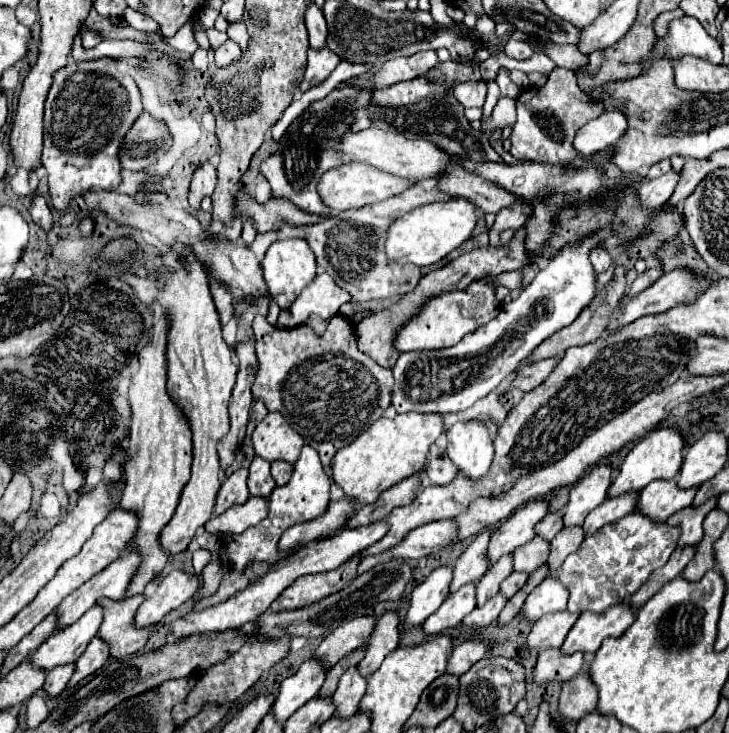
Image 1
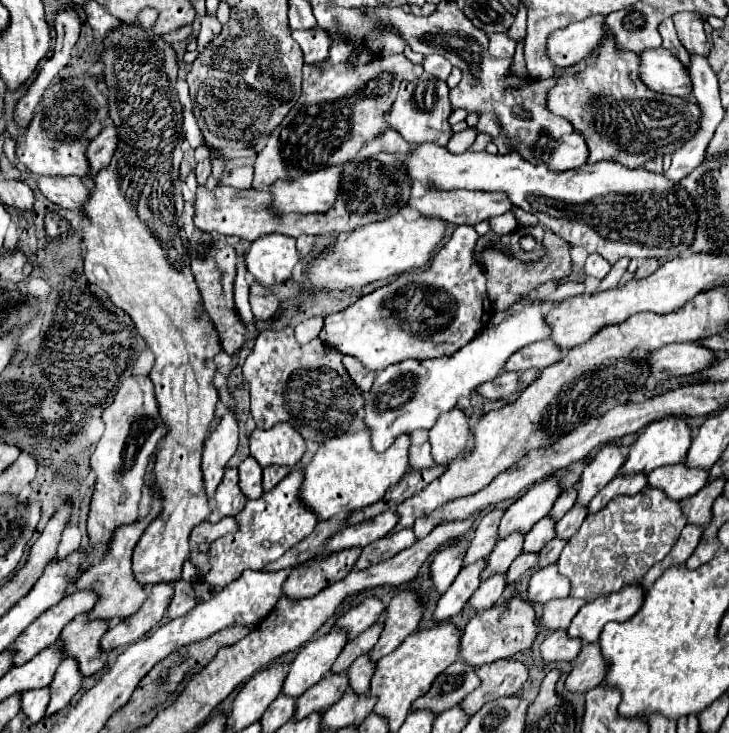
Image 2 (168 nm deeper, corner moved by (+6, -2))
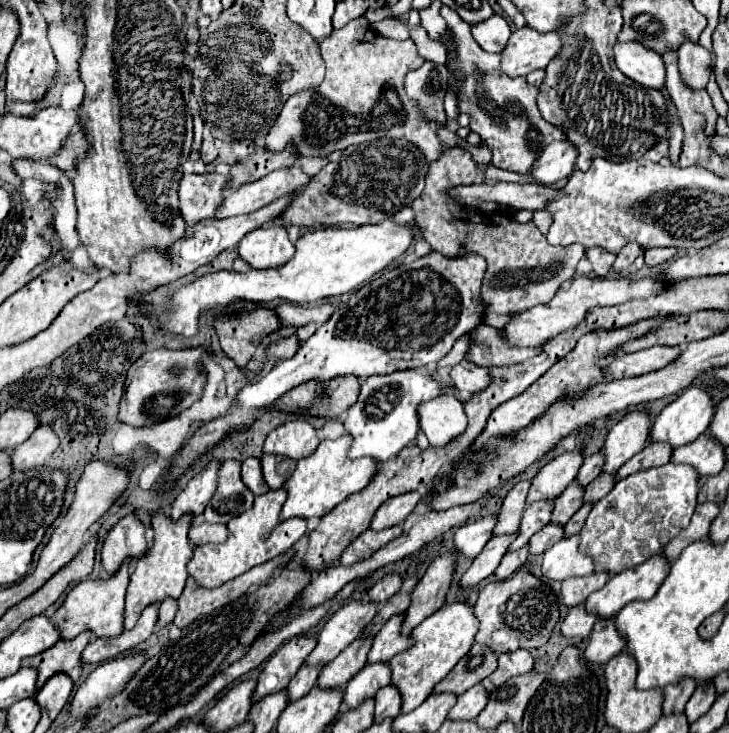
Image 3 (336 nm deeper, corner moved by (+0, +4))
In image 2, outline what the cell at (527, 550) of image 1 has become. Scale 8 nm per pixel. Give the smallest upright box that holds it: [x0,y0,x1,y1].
[523,517,555,553]

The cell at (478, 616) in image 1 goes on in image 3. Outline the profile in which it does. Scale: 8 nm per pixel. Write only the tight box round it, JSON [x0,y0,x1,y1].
[495,545,529,579]

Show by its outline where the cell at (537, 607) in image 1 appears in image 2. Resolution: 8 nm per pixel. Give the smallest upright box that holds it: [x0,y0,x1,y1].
[529,565,569,603]

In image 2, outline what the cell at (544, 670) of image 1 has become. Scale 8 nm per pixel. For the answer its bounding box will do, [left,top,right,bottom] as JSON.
[541,631,581,663]

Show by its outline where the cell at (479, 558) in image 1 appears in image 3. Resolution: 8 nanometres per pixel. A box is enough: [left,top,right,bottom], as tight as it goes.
[495,481,531,535]

